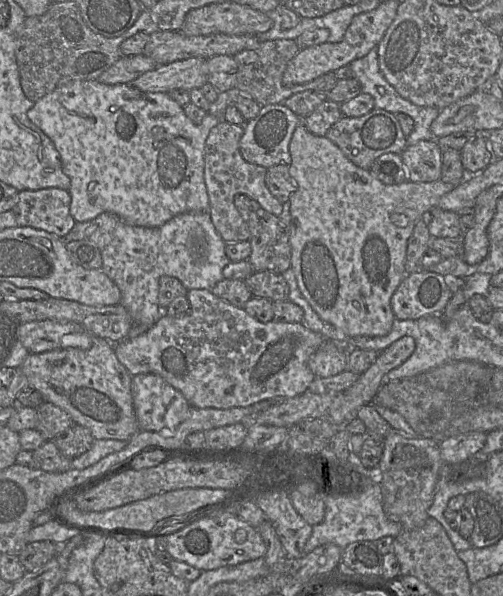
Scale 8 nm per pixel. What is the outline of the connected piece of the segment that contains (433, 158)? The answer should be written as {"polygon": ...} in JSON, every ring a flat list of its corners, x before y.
{"polygon":[[436,140,418,141,400,154,412,182,435,182,440,180,443,151]]}

